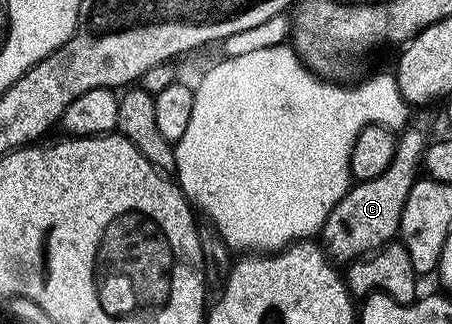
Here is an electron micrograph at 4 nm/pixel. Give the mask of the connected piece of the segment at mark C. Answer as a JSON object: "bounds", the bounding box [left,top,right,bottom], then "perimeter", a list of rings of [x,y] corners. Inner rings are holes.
{"bounds":[322,124,430,264],"perimeter":[[[415,124],[409,125],[399,135],[390,168],[386,168],[386,172],[374,180],[349,185],[342,200],[334,204],[330,216],[326,216],[324,221],[322,245],[333,262],[351,264],[374,250],[381,250],[399,235],[402,208],[406,208],[406,196],[410,196],[410,188],[421,173],[424,151],[429,143],[430,138]]]}

